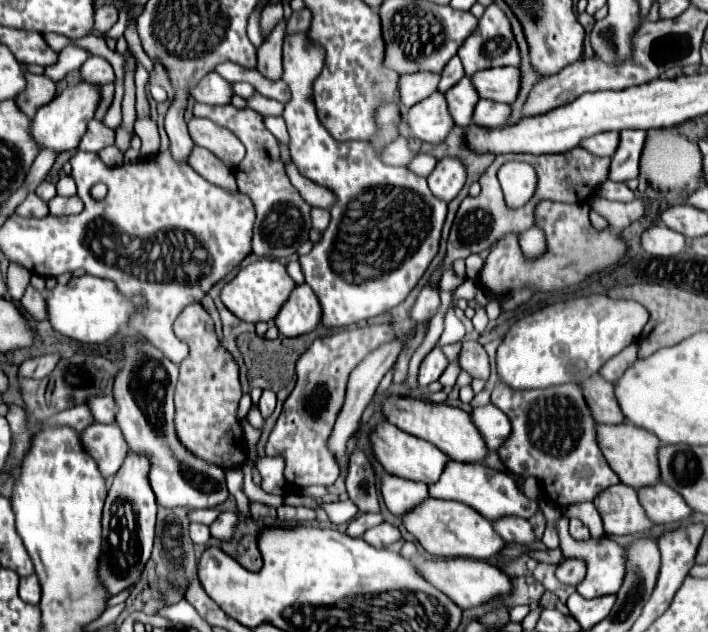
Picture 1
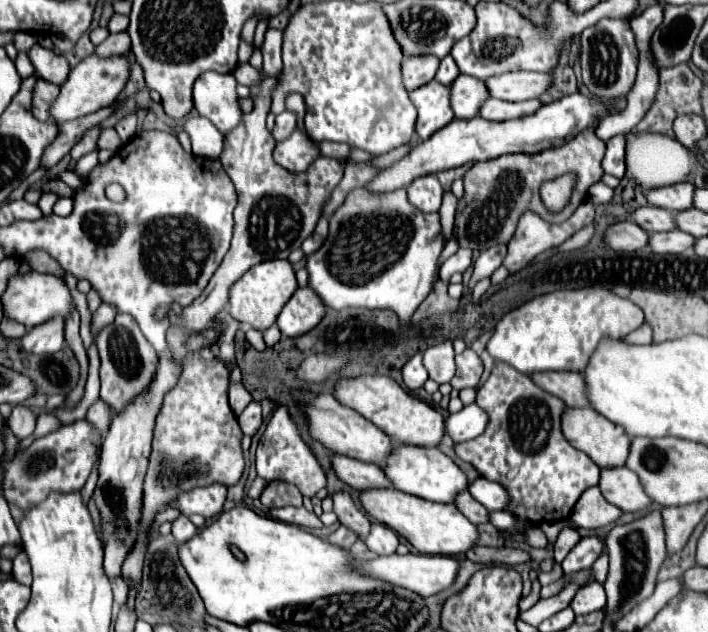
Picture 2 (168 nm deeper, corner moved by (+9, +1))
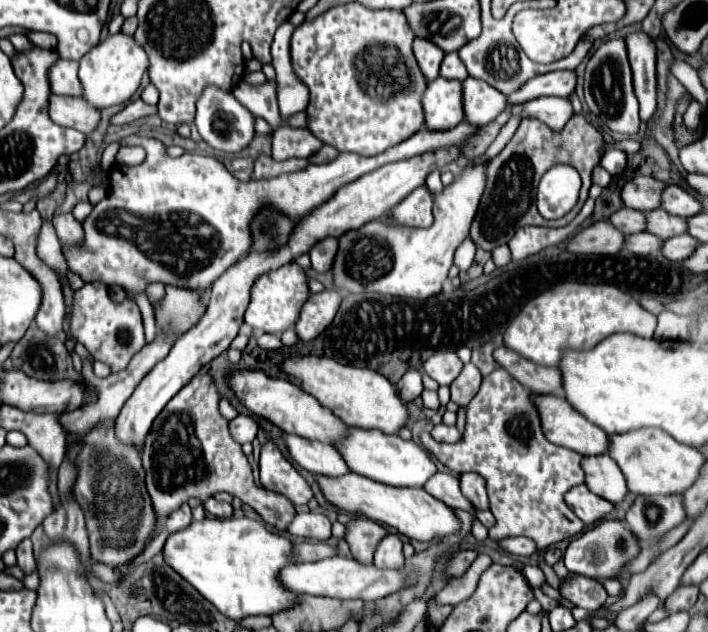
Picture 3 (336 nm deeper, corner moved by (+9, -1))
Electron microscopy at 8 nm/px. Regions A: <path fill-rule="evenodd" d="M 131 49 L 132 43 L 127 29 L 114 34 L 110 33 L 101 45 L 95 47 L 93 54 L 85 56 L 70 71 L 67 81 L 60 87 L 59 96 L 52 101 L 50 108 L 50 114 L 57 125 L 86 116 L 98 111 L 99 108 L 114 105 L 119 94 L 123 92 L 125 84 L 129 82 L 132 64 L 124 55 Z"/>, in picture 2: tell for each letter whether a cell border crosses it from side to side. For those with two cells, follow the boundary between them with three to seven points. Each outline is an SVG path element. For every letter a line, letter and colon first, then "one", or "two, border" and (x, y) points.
A: two, border (93, 53), (102, 56), (123, 55)

